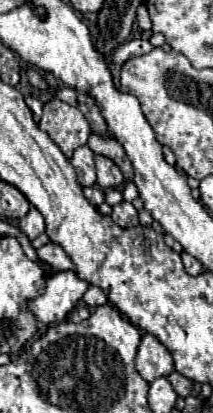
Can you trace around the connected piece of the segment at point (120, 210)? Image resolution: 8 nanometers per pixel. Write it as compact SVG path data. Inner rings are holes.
M125 200L113 206L111 218L119 228L133 228L139 224L139 212L131 202L125 202Z

